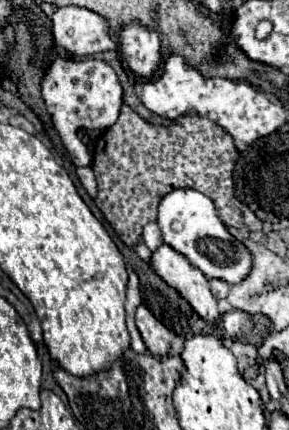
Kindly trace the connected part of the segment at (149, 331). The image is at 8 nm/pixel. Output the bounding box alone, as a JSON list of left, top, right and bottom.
[136,304,174,356]

